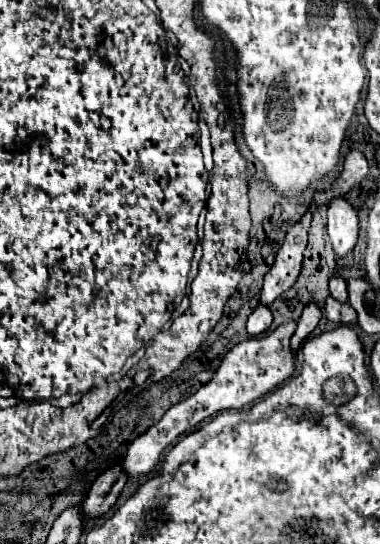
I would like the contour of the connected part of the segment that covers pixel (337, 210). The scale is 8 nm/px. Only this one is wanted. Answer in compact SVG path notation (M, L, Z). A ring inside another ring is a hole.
M334 198L328 204L328 236L338 256L348 254L358 240L358 212L346 198Z

